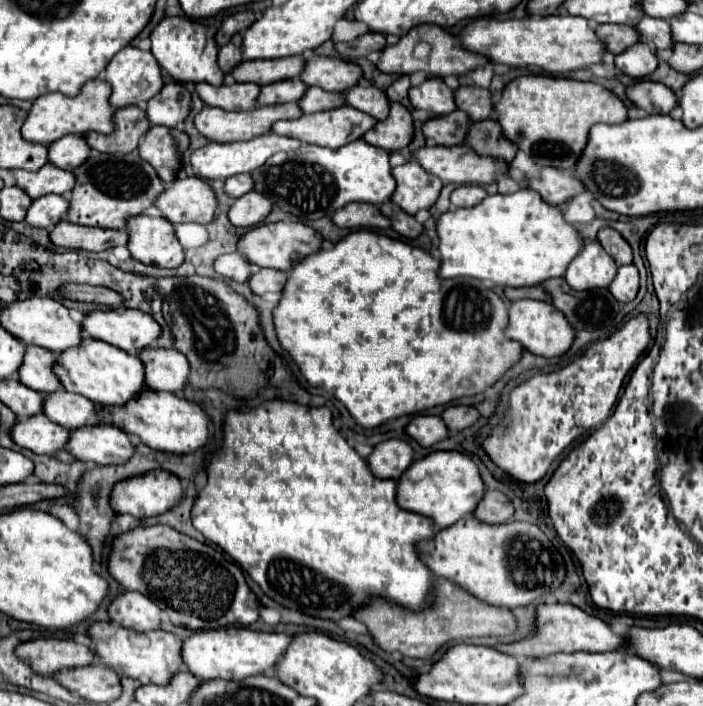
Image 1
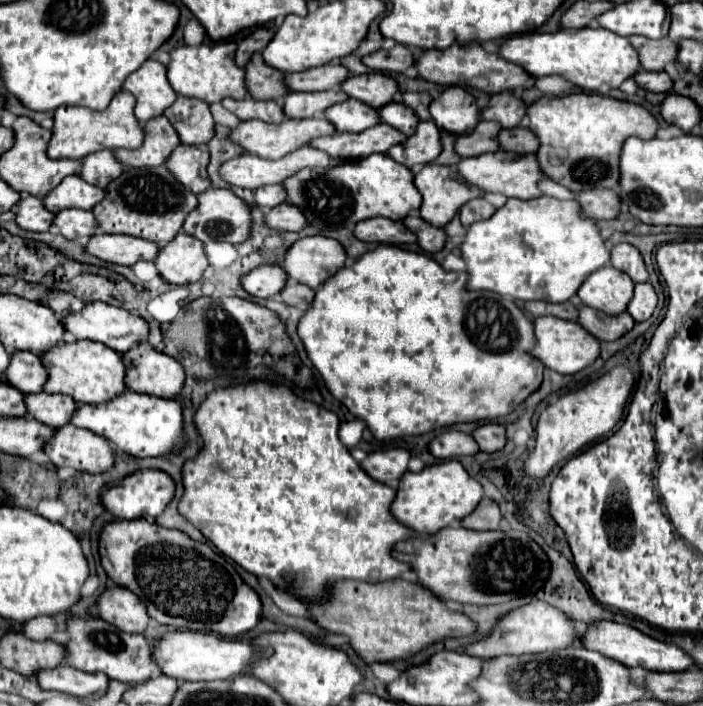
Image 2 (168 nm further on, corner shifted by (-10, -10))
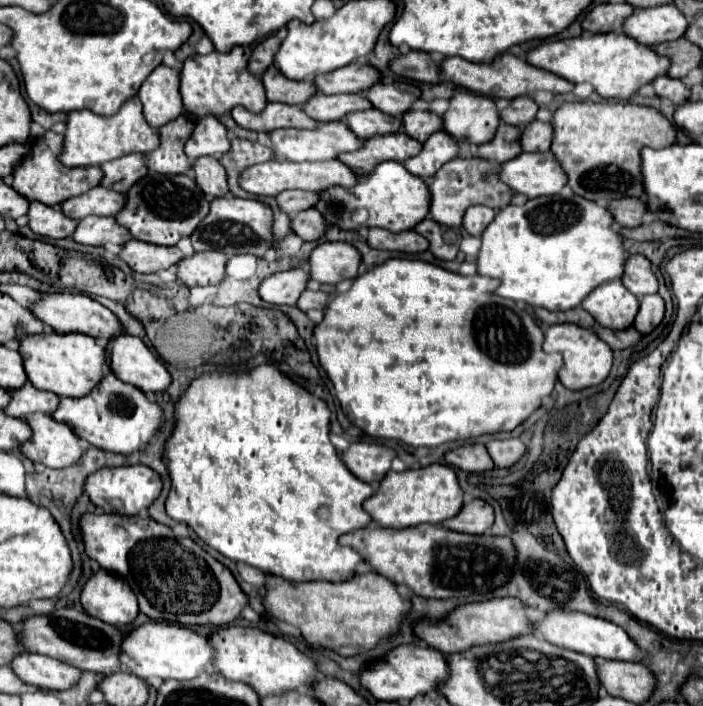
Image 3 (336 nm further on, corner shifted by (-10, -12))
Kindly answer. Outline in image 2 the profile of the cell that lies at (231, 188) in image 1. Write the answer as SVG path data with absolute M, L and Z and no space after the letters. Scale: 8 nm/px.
M280 184L276 186L262 186L258 190L254 190L254 204L260 208L260 210L270 210L278 204L282 204L286 200L286 192Z

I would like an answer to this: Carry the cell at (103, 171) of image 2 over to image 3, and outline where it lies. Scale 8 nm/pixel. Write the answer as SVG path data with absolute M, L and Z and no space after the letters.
M128 154L118 160L102 164L104 180L102 186L112 188L116 192L126 192L130 184L136 184L142 176L146 176L146 158L144 154Z

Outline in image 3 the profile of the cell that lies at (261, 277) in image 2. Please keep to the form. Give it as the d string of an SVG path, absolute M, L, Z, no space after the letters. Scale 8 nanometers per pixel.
M302 268L272 274L260 284L260 298L274 306L296 306L298 296L306 290L308 278L310 274Z

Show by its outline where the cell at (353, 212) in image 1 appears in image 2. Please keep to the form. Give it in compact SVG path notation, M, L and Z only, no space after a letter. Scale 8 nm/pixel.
M370 218L358 222L354 228L354 236L362 242L378 242L378 244L416 242L416 236L410 230L406 230L402 222L390 218Z

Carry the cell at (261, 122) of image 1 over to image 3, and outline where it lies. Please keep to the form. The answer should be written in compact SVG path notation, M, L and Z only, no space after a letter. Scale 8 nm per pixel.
M324 122L316 130L296 130L296 128L284 128L278 132L274 130L274 132L270 132L270 138L274 144L276 156L284 156L286 160L292 160L292 162L334 160L334 158L338 158L338 154L354 152L354 150L362 148L362 144L364 144L364 140L360 140L358 136L354 136L354 132L350 132L346 122Z

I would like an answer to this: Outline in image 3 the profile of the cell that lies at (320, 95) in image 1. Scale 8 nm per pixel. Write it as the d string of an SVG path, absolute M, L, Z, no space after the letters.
M376 108L364 110L364 112L352 112L346 116L346 124L350 130L360 136L362 140L368 140L370 136L384 136L384 134L394 134L400 132L402 128L402 118L384 114Z

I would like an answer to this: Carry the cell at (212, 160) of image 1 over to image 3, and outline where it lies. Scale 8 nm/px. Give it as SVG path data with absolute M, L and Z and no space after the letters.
M270 160L264 164L256 164L250 166L244 174L242 174L242 188L250 194L256 196L276 196L278 192L284 190L314 190L320 192L322 188L332 188L332 186L344 186L344 188L352 188L352 184L356 184L356 174L342 164L340 160L326 160L326 162L278 162L278 160Z

